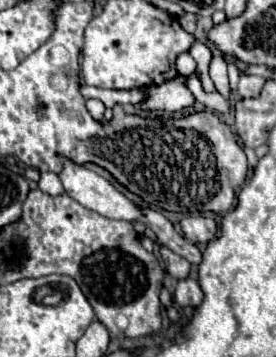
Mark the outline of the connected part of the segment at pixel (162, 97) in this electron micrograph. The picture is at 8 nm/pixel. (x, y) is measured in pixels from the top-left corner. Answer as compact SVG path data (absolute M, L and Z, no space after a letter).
M176 76L170 82L162 82L158 86L144 86L140 88L146 98L138 104L134 104L138 110L148 112L178 112L182 108L194 106L196 98L184 84L184 76Z

